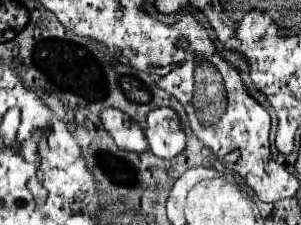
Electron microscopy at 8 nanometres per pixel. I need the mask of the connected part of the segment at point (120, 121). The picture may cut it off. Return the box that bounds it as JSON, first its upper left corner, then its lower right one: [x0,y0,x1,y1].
[100,109,148,151]

